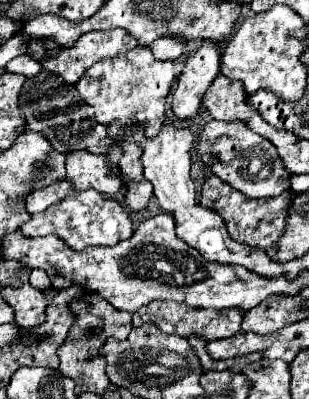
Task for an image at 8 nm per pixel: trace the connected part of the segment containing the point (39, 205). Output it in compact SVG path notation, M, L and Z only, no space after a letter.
M61 180L61 182L57 182L57 184L47 186L47 188L35 190L35 192L31 192L29 198L27 198L27 210L29 210L31 214L43 212L43 210L49 208L51 204L59 202L61 198L65 198L65 194L69 194L69 190L73 192L75 188L73 188L73 184L69 184L67 180Z

